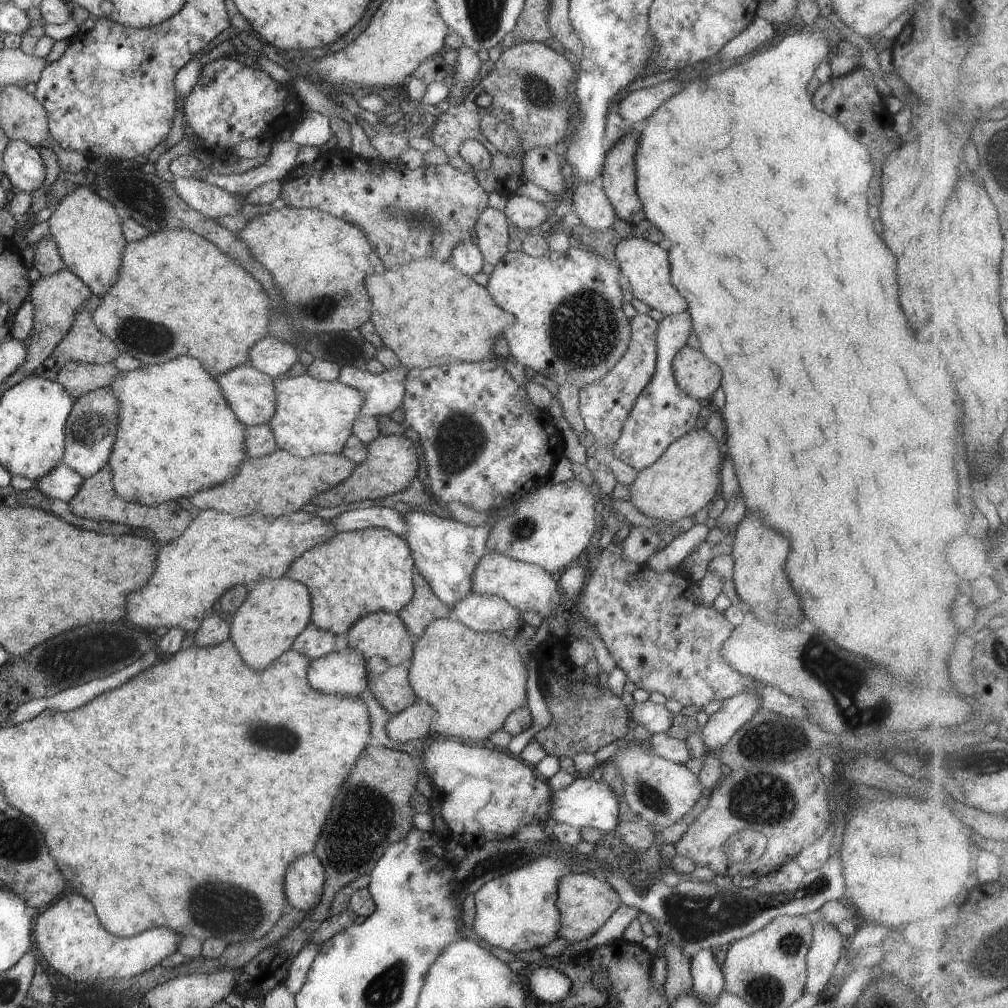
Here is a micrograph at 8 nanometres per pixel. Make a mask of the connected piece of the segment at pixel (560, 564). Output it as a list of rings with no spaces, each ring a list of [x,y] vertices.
[[[579,480],[544,484],[517,500],[517,508],[495,520],[485,540],[486,551],[499,552],[515,561],[535,564],[553,574],[573,563],[585,550],[596,530],[596,506],[593,494]]]

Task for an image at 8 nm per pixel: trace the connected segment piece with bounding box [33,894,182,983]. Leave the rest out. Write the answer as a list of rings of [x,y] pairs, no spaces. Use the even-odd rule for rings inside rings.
[[[67,894],[53,902],[47,910],[43,910],[35,920],[33,926],[33,940],[38,958],[47,962],[47,966],[55,972],[66,976],[69,980],[77,983],[104,982],[108,979],[129,979],[159,965],[159,962],[177,950],[177,944],[182,935],[171,932],[167,928],[147,928],[135,936],[119,937],[106,932],[95,915],[93,906],[81,896],[81,894]]]

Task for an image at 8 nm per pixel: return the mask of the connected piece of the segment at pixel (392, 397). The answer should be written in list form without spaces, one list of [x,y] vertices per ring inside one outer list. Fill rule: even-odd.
[[[353,366],[341,367],[336,382],[355,388],[361,395],[361,408],[358,416],[377,418],[389,416],[403,400],[403,380],[407,374],[407,366],[385,368],[381,374],[372,374],[367,370]]]

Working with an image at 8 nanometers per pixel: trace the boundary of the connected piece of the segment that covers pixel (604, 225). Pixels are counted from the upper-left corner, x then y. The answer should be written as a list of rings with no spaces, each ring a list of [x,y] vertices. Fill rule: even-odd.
[[[578,184],[570,195],[573,212],[587,232],[603,232],[613,224],[615,214],[601,186]]]

